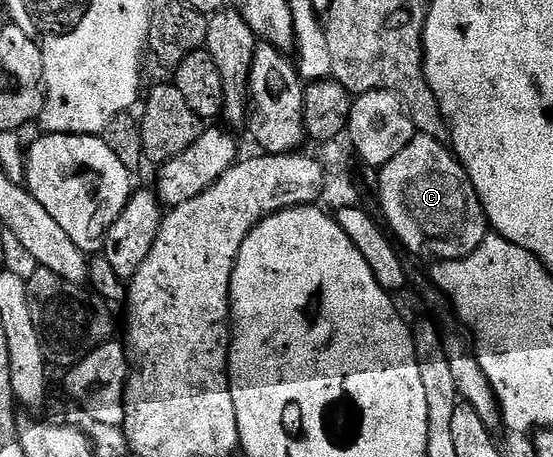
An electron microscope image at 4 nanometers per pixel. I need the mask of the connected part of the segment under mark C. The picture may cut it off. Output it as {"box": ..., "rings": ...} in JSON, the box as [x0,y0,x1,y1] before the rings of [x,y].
{"box":[379,132,486,262],"rings":[[[420,132],[394,160],[379,167],[380,210],[388,221],[387,229],[401,247],[404,245],[420,258],[454,262],[474,253],[484,243],[486,234],[472,227],[472,217],[478,214],[472,183],[455,153],[445,143],[444,146]]]}

